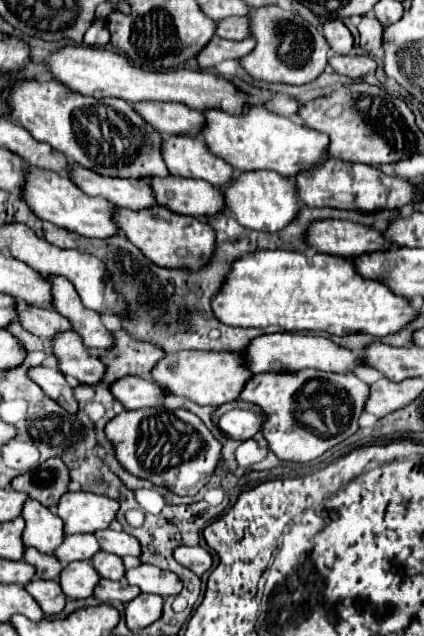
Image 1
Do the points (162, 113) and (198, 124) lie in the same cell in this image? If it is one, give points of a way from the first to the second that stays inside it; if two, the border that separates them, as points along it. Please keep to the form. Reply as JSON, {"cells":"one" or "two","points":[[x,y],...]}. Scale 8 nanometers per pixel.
{"cells":"one","points":[[180,113]]}

